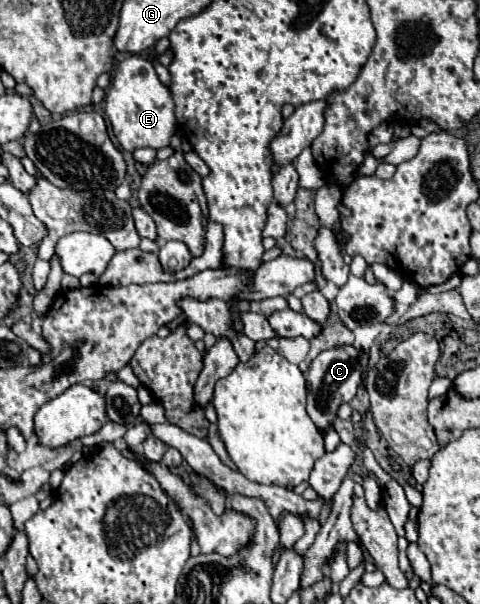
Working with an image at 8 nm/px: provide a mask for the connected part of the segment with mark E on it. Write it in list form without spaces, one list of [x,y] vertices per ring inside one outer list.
[[[138,55],[126,57],[114,73],[112,87],[105,96],[104,117],[112,125],[116,139],[124,151],[134,151],[138,147],[162,149],[170,145],[170,137],[176,129],[174,101],[170,89],[158,79],[152,63]]]

